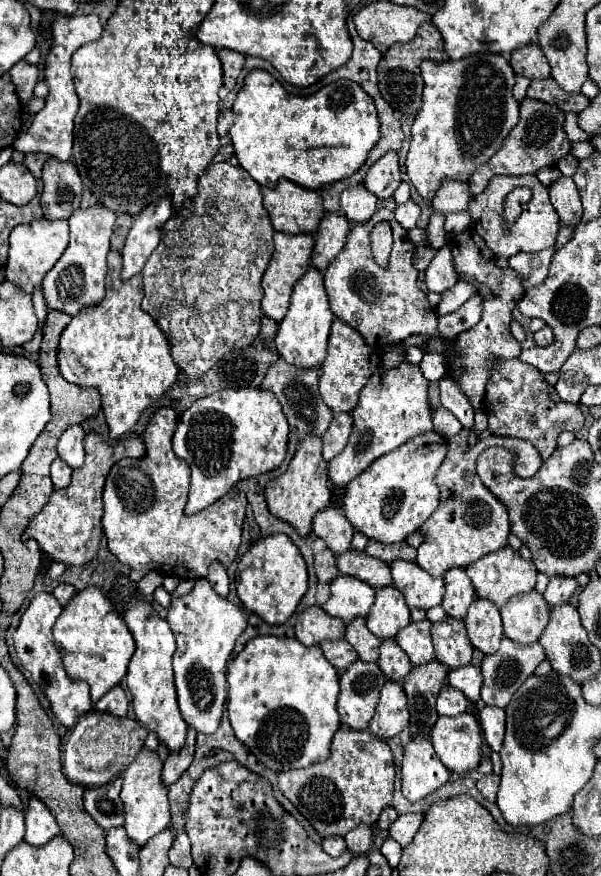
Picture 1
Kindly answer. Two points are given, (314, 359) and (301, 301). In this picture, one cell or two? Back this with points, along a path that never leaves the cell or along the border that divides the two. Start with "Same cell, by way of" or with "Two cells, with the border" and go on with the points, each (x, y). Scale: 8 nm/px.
Same cell, by way of (308, 359)

